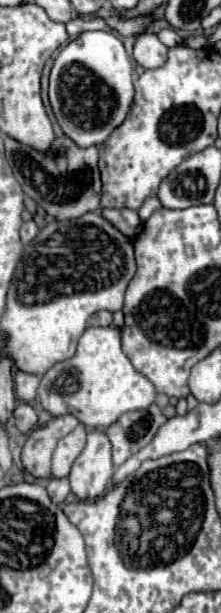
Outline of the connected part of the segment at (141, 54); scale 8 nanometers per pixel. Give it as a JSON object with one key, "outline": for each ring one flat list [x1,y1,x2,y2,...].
{"outline":[[141,33,135,37,133,57,143,69,157,69,165,63,167,47,157,39,155,33]]}

